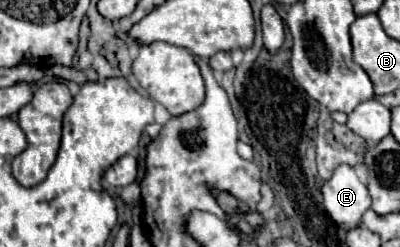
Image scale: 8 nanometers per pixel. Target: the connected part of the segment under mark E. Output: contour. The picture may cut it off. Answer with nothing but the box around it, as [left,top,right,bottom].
[321,166,371,230]

